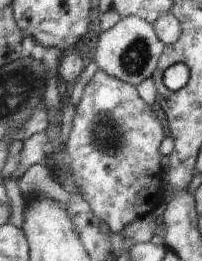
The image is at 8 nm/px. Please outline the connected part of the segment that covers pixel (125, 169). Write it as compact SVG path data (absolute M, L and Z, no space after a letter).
M100 68L97 69L92 79L87 83L83 91L81 101L76 108L76 114L73 119L73 125L71 127L66 148L68 149L68 153L71 157L71 169L76 173L77 184L81 194L84 196L84 199L90 203L92 211L94 211L94 215L110 227L110 231L113 235L120 233L120 231L122 231L128 223L132 223L132 221L142 217L142 215L152 214L160 203L163 202L162 197L164 197L164 191L162 191L162 183L160 183L160 181L162 181L162 177L160 177L160 175L163 175L166 172L166 168L160 167L160 163L162 163L160 145L162 145L162 141L164 141L164 137L166 136L164 129L162 129L162 125L160 125L160 121L158 121L158 117L156 117L156 113L152 115L152 107L147 105L142 100L142 97L138 95L136 86L124 83L123 81L120 81L120 79L116 79L116 77L102 71Z

